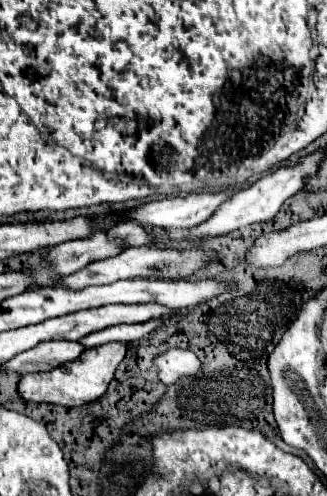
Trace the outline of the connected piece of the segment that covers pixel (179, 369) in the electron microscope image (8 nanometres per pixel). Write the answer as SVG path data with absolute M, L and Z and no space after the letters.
M173 348L155 358L159 370L159 380L165 384L175 384L179 378L195 376L201 372L201 362L191 350Z

